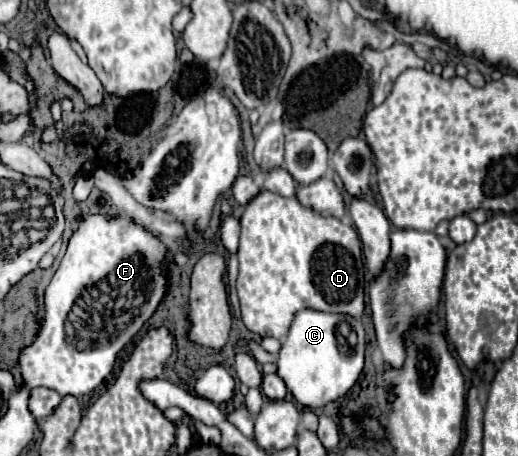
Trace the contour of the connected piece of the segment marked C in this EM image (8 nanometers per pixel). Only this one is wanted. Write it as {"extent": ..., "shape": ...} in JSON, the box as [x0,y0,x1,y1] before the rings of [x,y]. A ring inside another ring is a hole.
{"extent":[278,310,366,408],"shape":[[[300,310],[294,316],[290,332],[278,354],[278,376],[286,382],[294,400],[308,408],[320,408],[336,398],[342,398],[358,380],[364,368],[366,338],[362,322],[344,314],[326,314],[318,310]],[[348,322],[356,332],[356,346],[348,352],[338,348],[336,326]]]}

